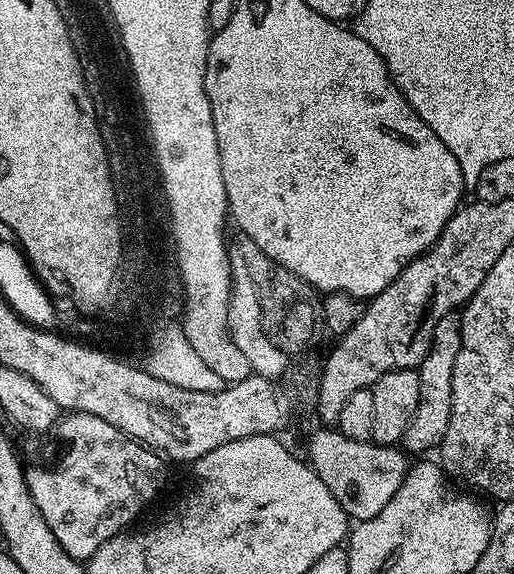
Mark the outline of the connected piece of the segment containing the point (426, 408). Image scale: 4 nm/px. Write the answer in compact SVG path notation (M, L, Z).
M455 314L442 317L432 334L432 344L426 357L420 362L420 396L418 409L410 421L402 440L405 452L435 452L446 437L446 427L450 425L450 407L452 405L452 386L454 385L454 363L458 361L458 351L462 349L460 320Z

